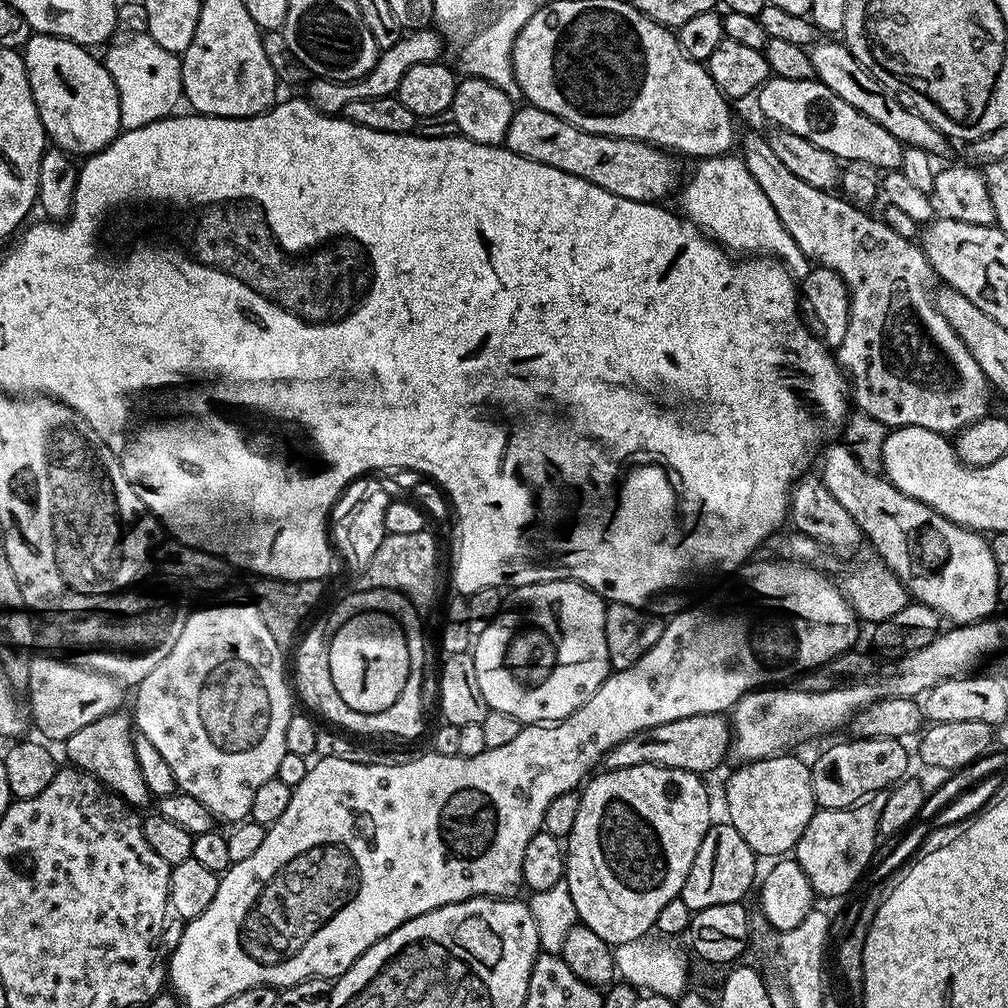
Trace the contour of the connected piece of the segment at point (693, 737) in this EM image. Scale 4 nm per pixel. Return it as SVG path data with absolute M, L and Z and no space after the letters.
M719 712L694 714L690 718L662 722L662 726L650 726L646 730L638 730L638 734L630 734L626 742L618 742L614 750L604 755L602 764L605 769L657 764L663 768L705 774L711 768L718 767L723 762L724 755L729 755L731 743L732 730L727 715Z

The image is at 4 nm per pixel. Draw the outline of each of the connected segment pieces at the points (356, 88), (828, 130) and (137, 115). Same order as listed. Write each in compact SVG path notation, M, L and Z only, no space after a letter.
M427 28L407 33L394 46L383 49L377 55L375 66L362 79L339 81L327 80L324 77L313 77L307 83L308 93L306 93L306 98L320 112L328 115L339 115L345 106L352 101L395 95L398 83L402 80L402 75L406 74L410 66L439 61L442 46L444 47L443 39L435 29Z
M772 76L755 93L754 101L760 112L778 128L794 130L794 134L802 134L806 142L814 142L814 146L822 146L822 150L830 150L841 162L853 160L853 165L869 164L879 170L896 170L903 162L905 145L901 144L890 130L882 130L878 122L866 118L850 102L842 102L834 90L813 78L802 82L790 82L790 78Z
M140 30L133 36L124 36L113 39L107 45L108 53L102 56L104 68L114 78L114 86L118 90L118 106L120 107L120 127L124 130L138 130L150 122L165 120L167 116L173 115L176 108L182 104L184 87L182 86L182 70L180 69L180 56L170 50L162 50L154 38L148 36L147 31Z

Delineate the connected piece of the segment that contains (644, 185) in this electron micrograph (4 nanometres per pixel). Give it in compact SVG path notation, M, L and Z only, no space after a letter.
M523 107L513 111L510 130L506 130L503 143L503 147L514 154L586 178L586 182L594 182L594 186L602 186L602 190L610 190L610 194L631 200L660 202L663 196L681 187L680 164L676 161L679 159L673 153L641 140L587 132L541 108Z

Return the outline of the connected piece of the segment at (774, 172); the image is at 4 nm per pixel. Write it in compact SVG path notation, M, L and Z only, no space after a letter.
M748 132L744 136L743 133L739 137L738 148L741 148L739 151L742 153L746 170L750 170L750 174L754 174L754 182L758 182L758 186L762 186L762 194L766 194L766 199L770 201L770 206L774 206L774 214L778 214L778 218L782 222L784 229L790 234L790 238L794 238L794 242L798 242L804 257L813 265L834 270L846 282L848 297L850 298L850 320L846 326L846 336L842 338L840 347L835 349L834 355L836 363L840 365L847 383L850 385L851 403L859 411L870 414L870 418L878 418L878 422L882 422L889 430L905 428L906 426L922 426L926 430L956 434L959 433L960 429L968 428L989 415L988 392L990 393L990 385L988 379L986 374L982 374L982 366L978 366L978 362L974 362L974 354L970 354L970 350L966 350L966 342L962 342L962 338L958 338L954 326L950 326L950 322L946 322L944 315L936 308L934 283L932 284L934 273L930 262L924 256L923 247L911 239L900 237L890 226L884 224L875 215L874 217L867 216L864 213L866 212L865 209L857 206L851 199L845 198L840 194L832 196L836 194L823 188L806 186L806 182L802 182L802 178L794 178L794 174L790 174L790 170L786 170L786 166L782 166L780 159L774 155L774 150L770 150L767 139L763 135L759 136L756 132Z

